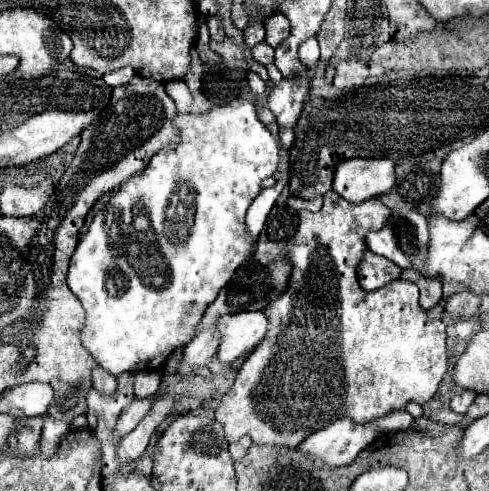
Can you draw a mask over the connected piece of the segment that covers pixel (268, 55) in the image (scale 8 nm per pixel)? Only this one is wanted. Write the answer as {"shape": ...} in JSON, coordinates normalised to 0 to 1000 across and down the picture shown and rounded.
{"shape":[[[532,86],[532,90],[524,90],[519,98],[515,98],[515,118],[524,122],[524,126],[532,126],[532,130],[556,130],[560,126],[560,98],[556,94],[548,94],[544,86]]]}

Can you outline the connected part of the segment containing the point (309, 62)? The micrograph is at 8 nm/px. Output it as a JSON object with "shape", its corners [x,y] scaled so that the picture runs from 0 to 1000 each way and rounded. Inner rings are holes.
{"shape":[[[646,75],[630,77],[618,94],[613,94],[613,122],[622,134],[646,134],[650,118],[654,118],[654,102],[650,102],[650,81]]]}

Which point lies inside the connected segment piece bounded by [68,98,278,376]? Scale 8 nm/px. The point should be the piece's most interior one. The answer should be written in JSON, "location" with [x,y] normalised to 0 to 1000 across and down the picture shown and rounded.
{"location":[352,481]}

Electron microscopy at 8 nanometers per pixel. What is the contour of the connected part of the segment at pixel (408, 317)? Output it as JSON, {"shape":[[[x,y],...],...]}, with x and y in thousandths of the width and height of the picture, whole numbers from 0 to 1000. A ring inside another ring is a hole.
{"shape":[[[679,387],[663,399],[654,432],[613,428],[609,444],[609,468],[585,501],[597,538],[589,587],[536,631],[552,656],[548,676],[487,754],[470,798],[442,835],[466,900],[511,888],[519,904],[605,912],[630,884],[699,847],[744,864],[793,839],[826,835],[834,819],[871,823],[912,762],[912,660],[871,660],[871,631],[855,619],[855,587],[814,570],[769,595],[748,595],[732,578],[728,550],[748,513],[748,477],[777,468],[798,444],[798,428],[773,403],[720,415]]]}

